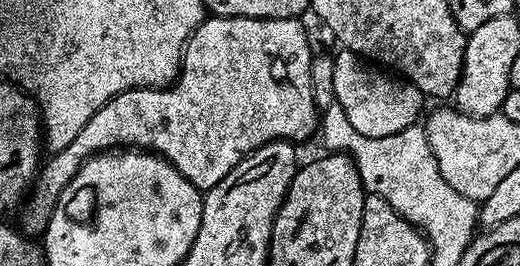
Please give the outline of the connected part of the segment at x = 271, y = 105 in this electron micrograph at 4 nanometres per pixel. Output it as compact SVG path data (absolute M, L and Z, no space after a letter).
M205 16L203 23L190 35L190 39L184 47L184 55L180 58L180 73L171 85L162 89L131 89L114 95L114 99L110 99L102 107L98 107L98 111L94 111L94 115L90 115L90 120L86 122L86 127L82 127L82 131L78 131L78 135L74 139L70 139L70 143L65 149L52 153L49 156L49 161L47 158L39 166L30 186L30 192L22 205L24 214L21 215L20 221L24 224L22 226L23 232L28 235L43 234L44 230L48 228L52 212L62 195L62 191L68 186L70 179L74 179L74 175L80 170L82 163L91 159L94 153L112 151L117 147L127 147L133 151L147 151L157 154L166 158L178 171L182 171L182 175L186 175L186 179L190 179L190 183L194 183L196 189L207 191L213 189L242 158L248 156L249 153L253 153L254 150L261 149L264 145L270 145L274 141L297 143L311 138L318 129L318 110L311 89L311 61L314 56L314 50L308 46L308 33L304 30L302 22L303 20L295 17L290 19L264 19L262 17Z

